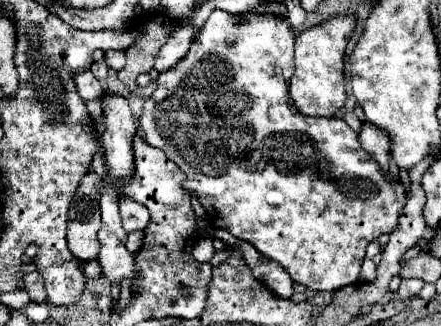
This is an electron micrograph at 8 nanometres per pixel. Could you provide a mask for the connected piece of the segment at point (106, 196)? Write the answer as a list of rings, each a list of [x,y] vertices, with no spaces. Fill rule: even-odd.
[[[110,183],[102,187],[100,211],[102,211],[102,227],[98,231],[98,241],[100,241],[98,263],[102,267],[102,275],[112,285],[122,285],[124,279],[130,279],[134,283],[134,279],[138,277],[136,259],[126,249],[128,233],[122,227],[118,197],[114,189],[110,187]]]

